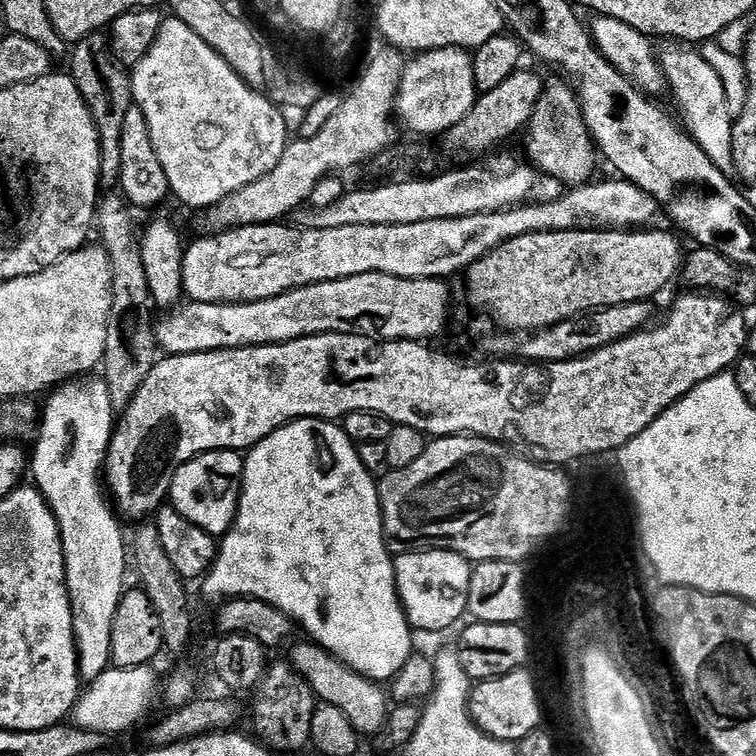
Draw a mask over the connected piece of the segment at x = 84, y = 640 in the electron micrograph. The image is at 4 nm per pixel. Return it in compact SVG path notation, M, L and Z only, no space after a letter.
M85 374L65 381L54 388L48 398L46 408L42 410L38 426L40 434L32 456L30 454L30 464L32 460L35 487L39 488L60 523L60 537L64 543L64 569L68 579L68 597L76 639L76 661L81 677L91 682L112 664L110 634L114 630L114 614L126 591L124 571L130 568L129 553L124 553L124 532L119 524L121 521L102 487L103 467L107 460L109 442L112 441L115 431L116 409L110 402L109 387L103 377L94 374Z

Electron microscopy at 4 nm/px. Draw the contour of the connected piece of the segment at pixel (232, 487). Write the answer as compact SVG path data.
M236 450L204 452L183 461L172 475L171 507L190 518L211 536L220 538L236 519L236 507L240 505L240 481L244 479L245 457Z

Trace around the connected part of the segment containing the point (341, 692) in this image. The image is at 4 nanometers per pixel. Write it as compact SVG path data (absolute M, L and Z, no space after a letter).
M293 643L291 645L292 653L286 656L286 660L292 665L292 669L312 687L313 697L330 706L338 706L338 710L342 710L342 714L346 714L346 718L350 718L350 726L354 726L357 732L361 734L379 732L390 711L385 689L383 692L380 689L383 687L377 681L368 680L362 674L350 670L350 666L346 666L341 660L334 658L321 644L303 643Z

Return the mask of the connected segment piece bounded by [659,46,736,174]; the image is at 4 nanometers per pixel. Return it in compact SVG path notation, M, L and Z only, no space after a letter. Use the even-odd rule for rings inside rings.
M676 46L661 51L659 62L663 70L669 93L673 94L679 108L679 119L692 141L718 166L718 170L735 173L734 154L732 153L732 121L734 108L728 105L728 88L720 77L720 72L708 60L699 56L699 51L688 46Z

